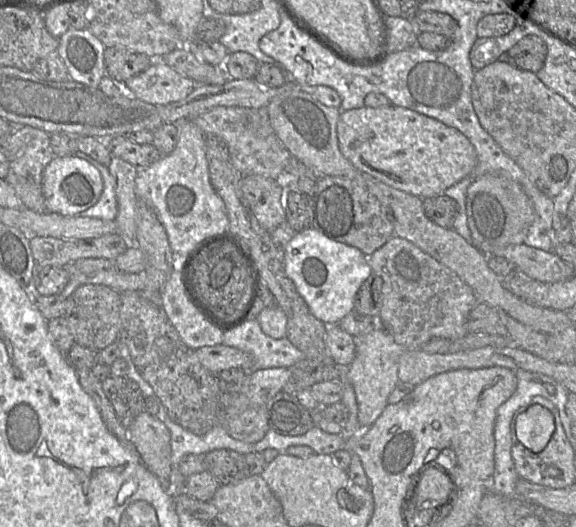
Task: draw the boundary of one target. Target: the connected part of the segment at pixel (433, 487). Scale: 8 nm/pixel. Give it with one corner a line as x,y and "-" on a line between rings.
429,467
420,473
419,479
408,495
408,504
415,510
424,501
432,501
433,506
447,504
451,499
453,483
449,476
437,468

